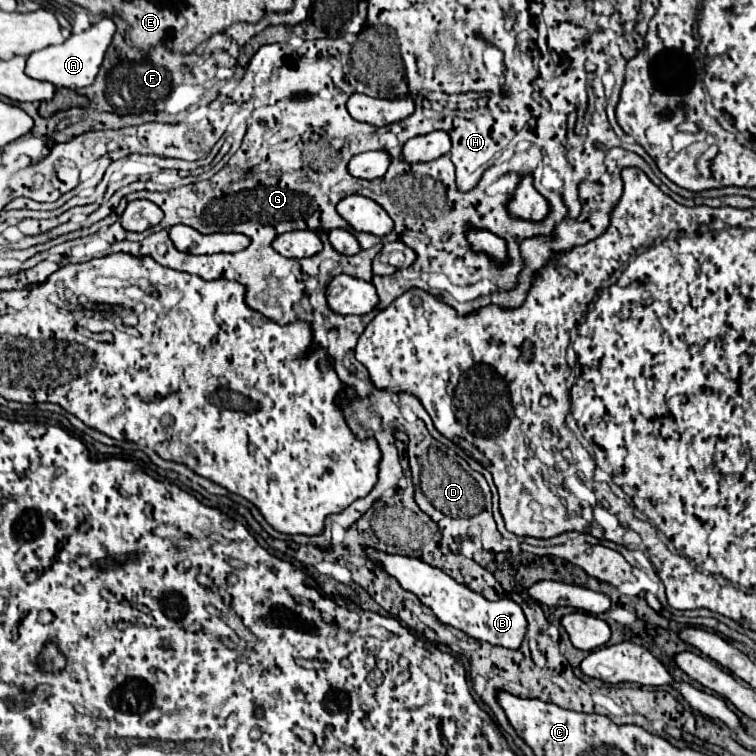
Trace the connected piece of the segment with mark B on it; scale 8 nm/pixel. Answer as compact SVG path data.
M365 546L363 550L365 550L365 556L375 566L385 568L385 572L389 576L393 576L401 584L401 588L413 592L423 604L427 604L443 624L459 628L465 634L469 634L477 640L495 644L495 646L505 646L505 648L519 648L521 646L521 640L523 640L523 634L525 634L525 628L527 628L527 620L525 620L525 614L523 614L521 606L515 604L513 600L501 598L501 600L489 602L481 594L471 592L463 584L457 584L445 572L441 572L439 568L429 566L427 562L423 562L419 558L385 554L385 552L381 552L377 548L371 548L371 546Z

